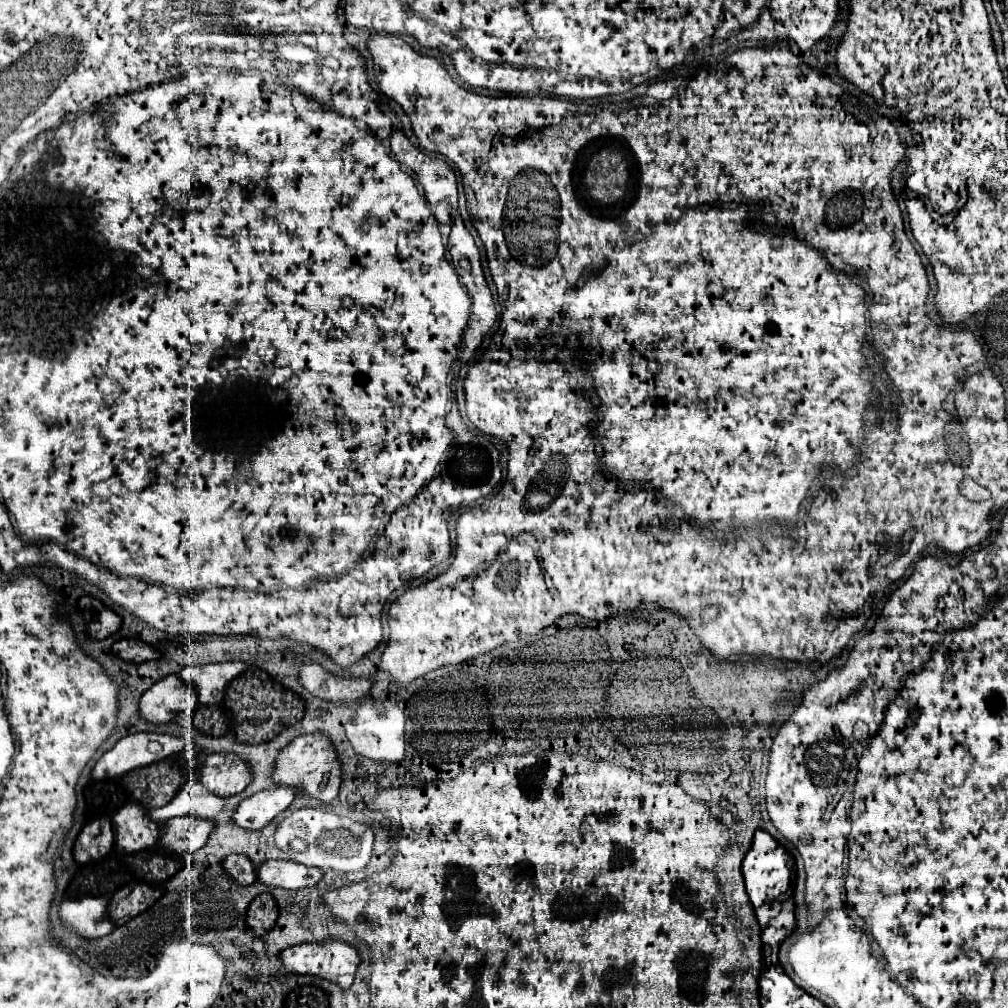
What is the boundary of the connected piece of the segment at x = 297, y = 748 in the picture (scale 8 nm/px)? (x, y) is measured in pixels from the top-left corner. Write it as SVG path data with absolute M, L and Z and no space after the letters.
M305 734L295 738L287 748L283 748L277 754L269 780L273 786L295 788L303 796L317 798L319 802L331 802L339 792L339 782L341 782L339 776L341 776L339 762L335 760L335 752L329 738L321 734Z

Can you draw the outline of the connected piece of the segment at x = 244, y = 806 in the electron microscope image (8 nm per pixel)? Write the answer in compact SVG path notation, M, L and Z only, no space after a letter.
M271 788L261 790L249 798L245 798L235 810L233 810L233 824L243 830L261 830L265 824L269 824L279 812L283 812L295 798L295 790L287 788Z

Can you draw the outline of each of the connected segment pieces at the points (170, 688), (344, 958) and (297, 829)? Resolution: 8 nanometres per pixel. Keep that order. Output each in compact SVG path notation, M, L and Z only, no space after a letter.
M175 674L155 682L139 700L139 716L151 724L165 724L181 710L193 710L197 706L195 690L183 686Z
M325 940L317 944L301 944L301 946L291 946L279 952L279 962L285 974L309 974L309 976L319 976L323 980L335 982L341 990L347 990L353 984L355 970L359 964L359 954L353 946L339 942L339 940Z
M301 808L277 824L273 842L281 852L299 864L321 870L357 872L363 870L371 858L373 830L367 824L355 822L351 818L327 814L315 808Z

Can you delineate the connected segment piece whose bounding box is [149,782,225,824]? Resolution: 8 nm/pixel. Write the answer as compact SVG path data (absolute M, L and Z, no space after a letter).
M187 782L177 792L177 796L161 808L149 810L149 818L163 824L175 816L195 816L195 818L213 818L225 804L225 798L207 792L199 782Z

